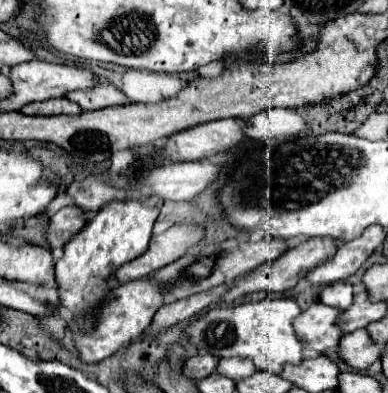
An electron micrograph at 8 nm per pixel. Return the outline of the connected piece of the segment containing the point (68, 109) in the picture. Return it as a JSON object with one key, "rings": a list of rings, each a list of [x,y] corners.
{"rings":[[[56,97],[56,99],[46,99],[40,103],[28,103],[20,109],[20,113],[24,115],[74,115],[80,113],[80,107],[76,107],[76,103],[64,99],[64,97]]]}

